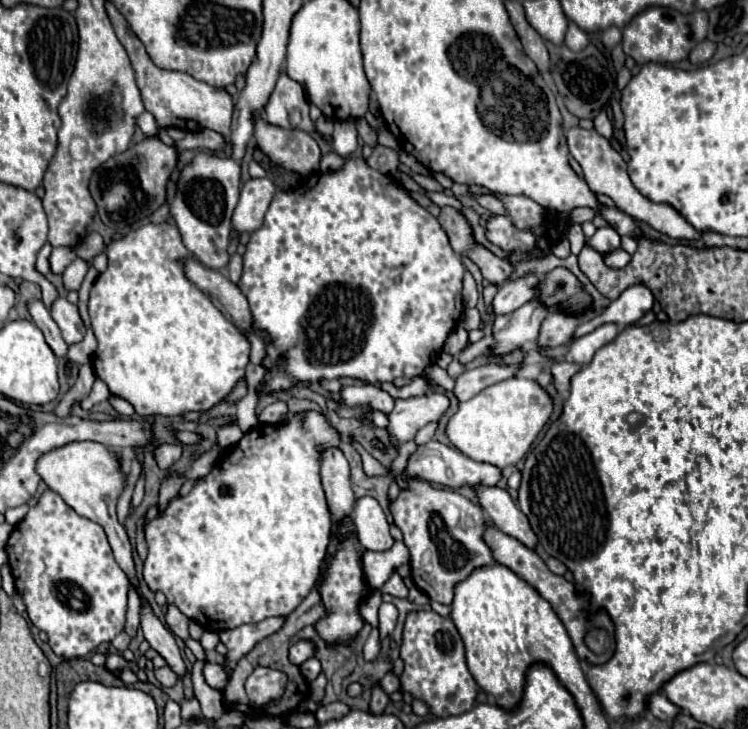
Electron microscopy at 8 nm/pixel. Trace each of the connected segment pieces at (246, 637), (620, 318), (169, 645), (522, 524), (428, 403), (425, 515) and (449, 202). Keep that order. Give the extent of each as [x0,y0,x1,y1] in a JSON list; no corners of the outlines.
[[219,618,285,674],[573,286,655,339],[141,608,187,678],[475,486,537,548],[387,392,449,446],[389,482,495,604],[426,191,463,209]]

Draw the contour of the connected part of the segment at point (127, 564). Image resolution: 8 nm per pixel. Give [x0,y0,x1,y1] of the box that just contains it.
[37,440,139,590]

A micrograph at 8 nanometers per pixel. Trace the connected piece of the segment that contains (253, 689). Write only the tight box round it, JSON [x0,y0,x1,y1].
[247,668,287,708]

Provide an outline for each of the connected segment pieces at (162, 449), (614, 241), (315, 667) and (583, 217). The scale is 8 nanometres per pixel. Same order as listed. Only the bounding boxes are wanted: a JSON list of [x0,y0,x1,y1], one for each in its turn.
[[155,444,182,469],[585,226,621,254],[299,658,321,682],[571,208,597,224]]

